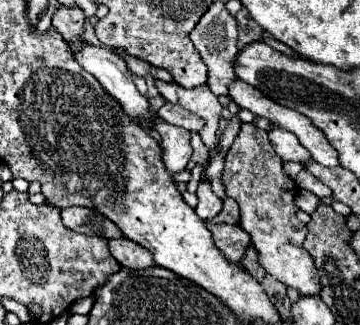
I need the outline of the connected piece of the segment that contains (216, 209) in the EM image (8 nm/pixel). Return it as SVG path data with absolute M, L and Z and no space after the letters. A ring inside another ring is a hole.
M201 182L201 184L199 184L199 188L197 188L197 198L199 198L199 204L197 204L195 212L197 212L197 216L203 218L203 220L217 216L217 214L221 212L221 208L223 208L223 200L213 194L209 182Z

